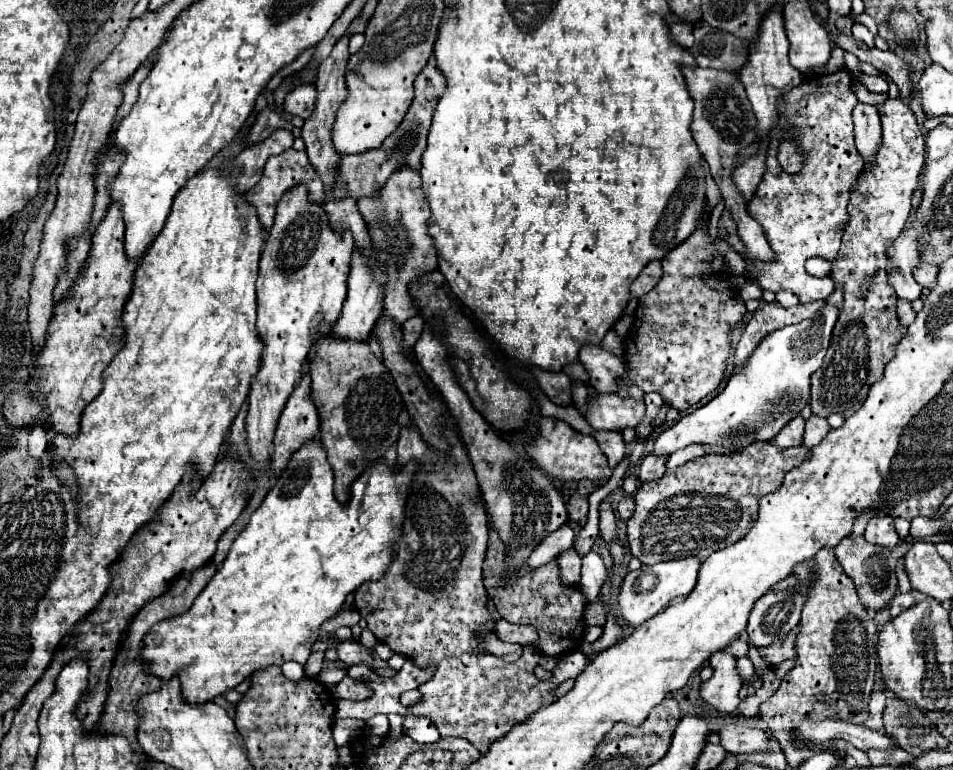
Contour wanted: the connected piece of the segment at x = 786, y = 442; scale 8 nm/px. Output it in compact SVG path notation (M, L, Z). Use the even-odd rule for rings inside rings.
M797 416L795 420L791 420L781 432L779 436L775 436L775 444L779 448L791 448L791 446L801 446L803 444L803 432L805 432L805 420L801 416Z

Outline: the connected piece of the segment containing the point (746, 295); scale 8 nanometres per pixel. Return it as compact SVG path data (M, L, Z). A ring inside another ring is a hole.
M747 280L747 282L743 284L743 288L741 288L741 298L743 298L743 300L751 300L751 298L761 300L761 294L763 294L761 286L755 284L755 282L749 282L749 280Z

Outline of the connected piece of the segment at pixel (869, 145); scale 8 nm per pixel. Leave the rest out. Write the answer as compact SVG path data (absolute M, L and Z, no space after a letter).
M857 104L853 110L853 124L855 124L855 144L863 160L871 160L875 156L875 148L879 148L881 140L881 122L877 106Z

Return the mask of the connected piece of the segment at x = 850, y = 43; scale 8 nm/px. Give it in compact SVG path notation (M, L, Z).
M837 34L833 36L833 42L845 50L845 52L853 52L859 60L865 60L869 64L873 64L877 70L885 70L891 80L899 86L899 96L907 98L911 94L911 82L909 82L909 68L905 64L905 60L901 60L897 54L893 52L881 52L877 48L867 48L861 40L853 38L853 36L845 36L845 34Z

